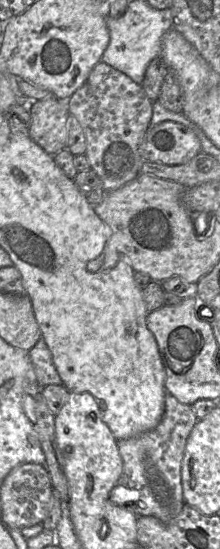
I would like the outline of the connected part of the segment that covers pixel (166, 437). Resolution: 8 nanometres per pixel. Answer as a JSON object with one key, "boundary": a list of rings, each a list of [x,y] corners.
{"boundary":[[[166,392],[164,413],[158,425],[136,436],[118,440],[123,471],[117,486],[139,491],[139,499],[125,505],[136,515],[152,516],[169,523],[181,512],[185,505],[181,485],[182,460],[187,438],[197,421],[192,405],[183,404]]]}

